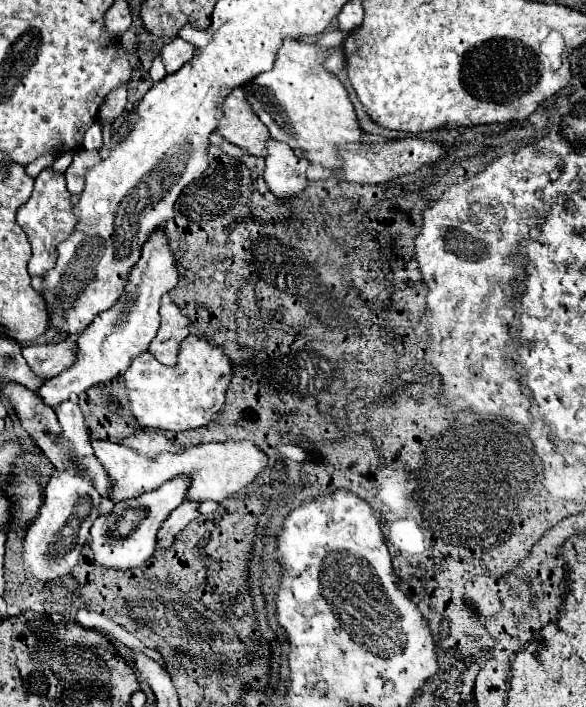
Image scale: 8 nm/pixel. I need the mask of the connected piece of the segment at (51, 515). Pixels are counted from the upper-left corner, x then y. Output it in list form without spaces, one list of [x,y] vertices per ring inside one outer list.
[[[67,460],[67,470],[59,472],[57,478],[45,488],[45,502],[39,510],[39,516],[29,526],[23,548],[23,564],[25,574],[37,582],[55,582],[67,576],[79,560],[79,552],[89,538],[89,528],[97,518],[97,506],[101,502],[101,494],[87,482],[73,460]]]

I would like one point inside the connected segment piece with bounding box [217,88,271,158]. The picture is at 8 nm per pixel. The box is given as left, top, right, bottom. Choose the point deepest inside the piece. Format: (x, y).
(241, 126)

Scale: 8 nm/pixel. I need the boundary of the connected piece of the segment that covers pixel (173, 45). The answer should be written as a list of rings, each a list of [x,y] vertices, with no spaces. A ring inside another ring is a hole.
[[[175,38],[173,42],[165,44],[161,50],[161,58],[165,62],[167,74],[177,72],[183,64],[187,64],[195,54],[195,46],[191,42],[185,42],[183,38]]]

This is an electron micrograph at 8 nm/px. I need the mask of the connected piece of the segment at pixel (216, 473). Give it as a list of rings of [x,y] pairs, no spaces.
[[[91,440],[93,452],[99,458],[99,462],[105,466],[107,474],[113,480],[111,500],[121,502],[127,498],[137,498],[143,492],[155,490],[163,482],[189,474],[193,484],[185,498],[195,498],[199,502],[215,500],[223,502],[225,498],[233,496],[247,484],[255,480],[257,474],[261,474],[267,468],[267,454],[257,448],[253,442],[239,440],[239,442],[205,442],[199,446],[185,448],[183,454],[161,454],[159,458],[143,458],[137,450],[129,450],[129,446],[121,446],[109,440]]]

